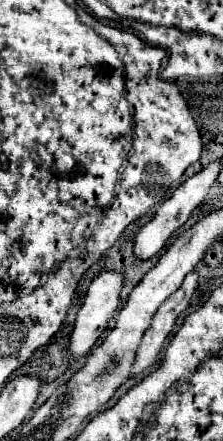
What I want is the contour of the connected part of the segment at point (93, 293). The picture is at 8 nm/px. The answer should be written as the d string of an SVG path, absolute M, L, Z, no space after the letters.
M114 271L100 273L90 283L86 299L76 315L76 323L70 333L68 343L70 357L78 359L96 345L100 335L106 331L110 317L118 311L122 285L124 285L122 275Z

